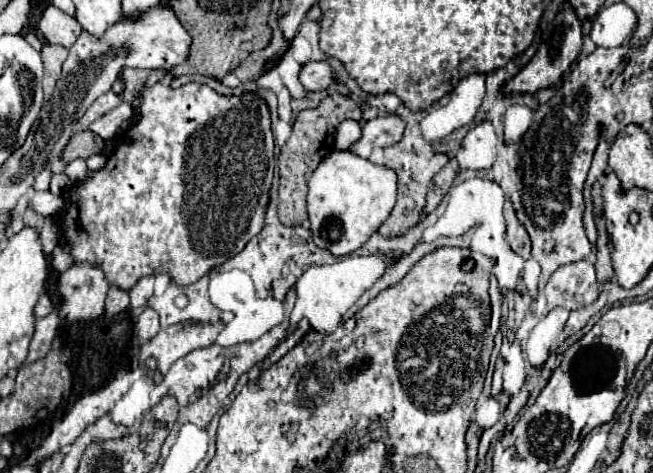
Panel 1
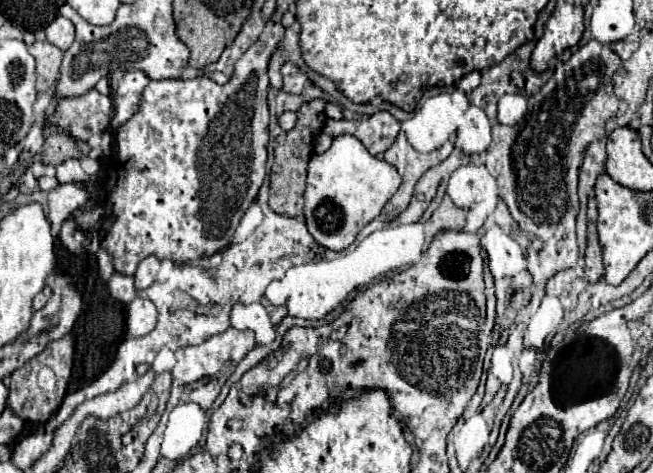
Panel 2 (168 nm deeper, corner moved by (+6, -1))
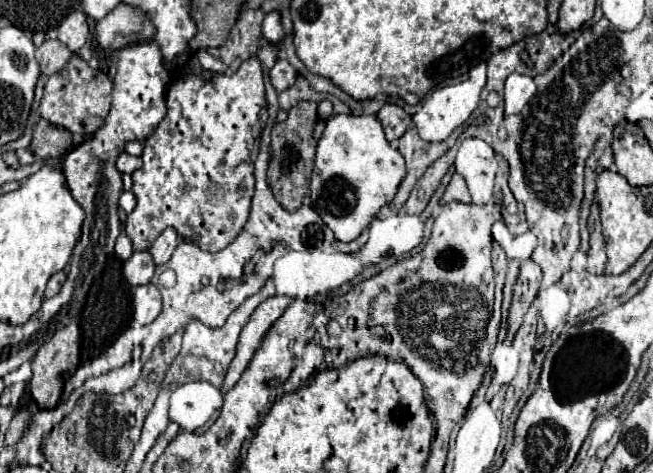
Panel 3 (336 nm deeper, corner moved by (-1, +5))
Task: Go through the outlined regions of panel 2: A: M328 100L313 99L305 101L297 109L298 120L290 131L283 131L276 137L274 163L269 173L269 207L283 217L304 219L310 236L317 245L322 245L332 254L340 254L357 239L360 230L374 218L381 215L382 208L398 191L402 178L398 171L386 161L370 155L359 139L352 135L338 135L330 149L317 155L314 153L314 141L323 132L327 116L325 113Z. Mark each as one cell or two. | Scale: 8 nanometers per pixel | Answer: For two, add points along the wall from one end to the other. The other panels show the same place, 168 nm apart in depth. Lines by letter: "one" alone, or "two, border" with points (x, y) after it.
A: two, border (315, 154), (309, 159), (306, 166), (302, 217)

